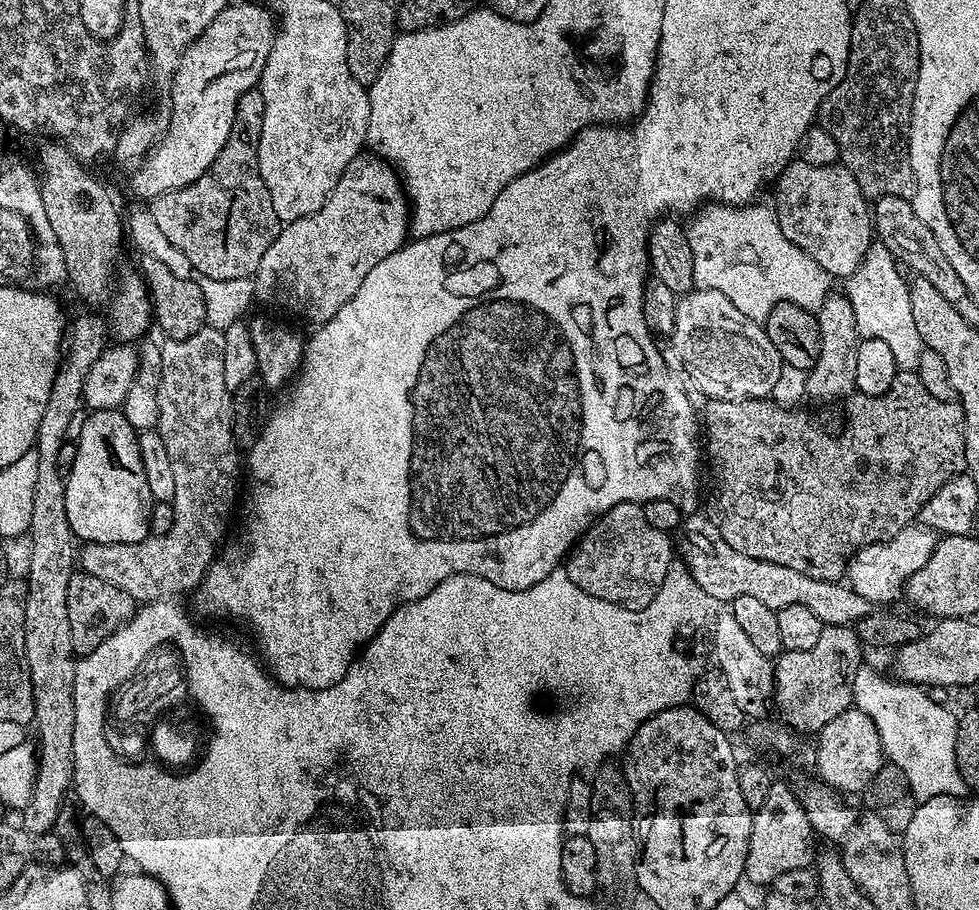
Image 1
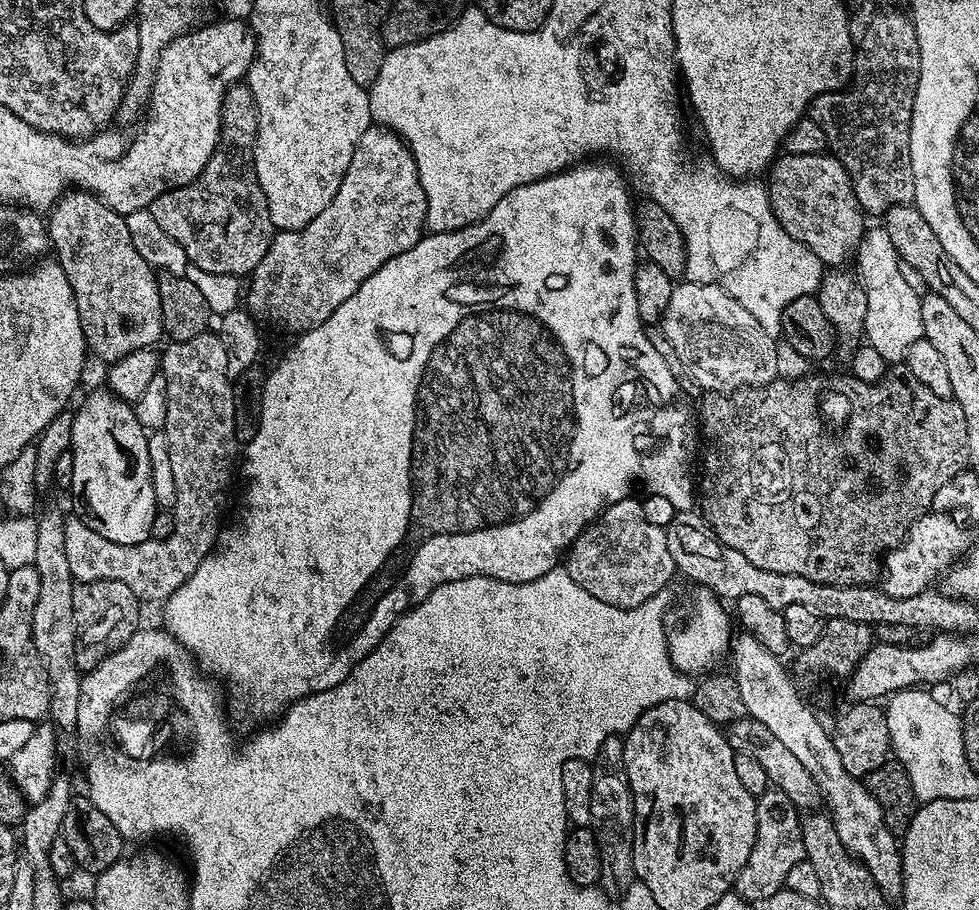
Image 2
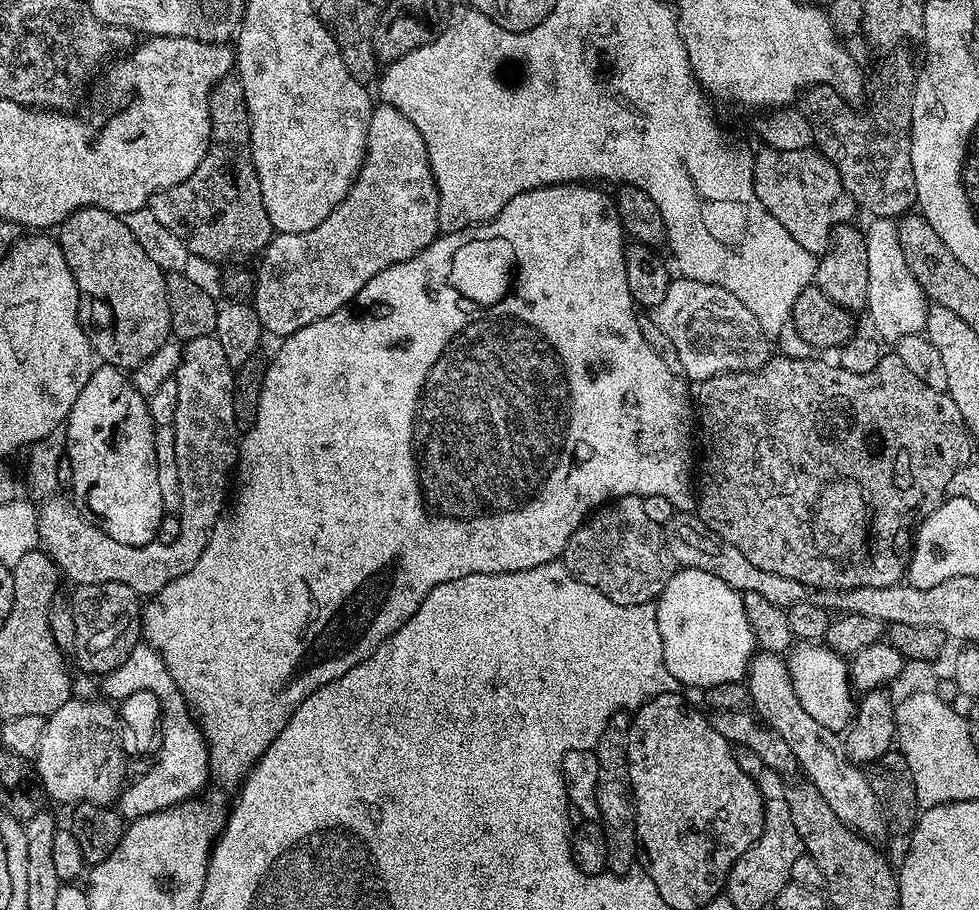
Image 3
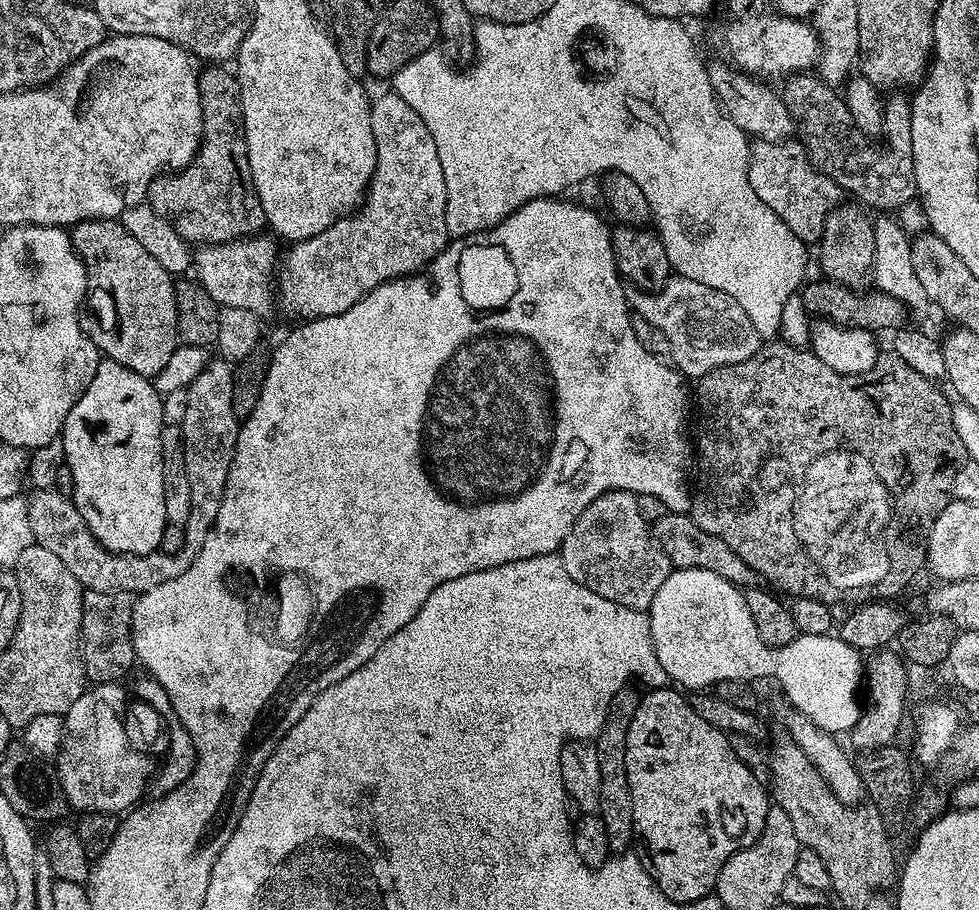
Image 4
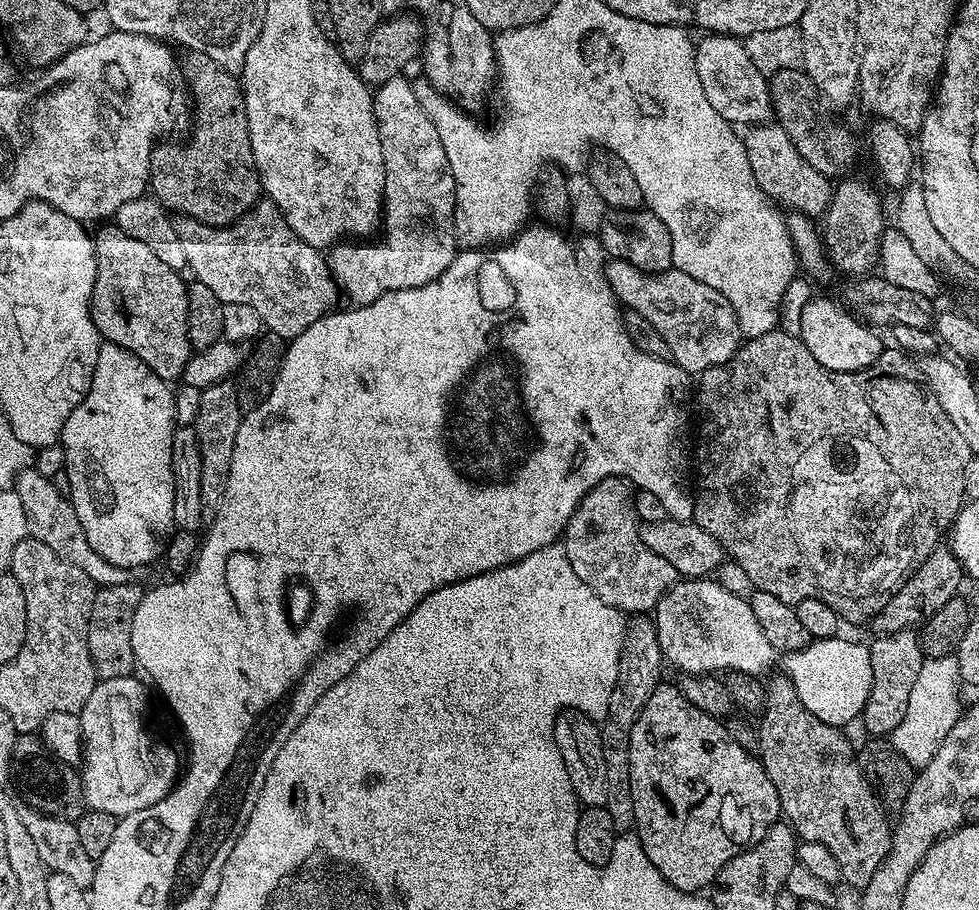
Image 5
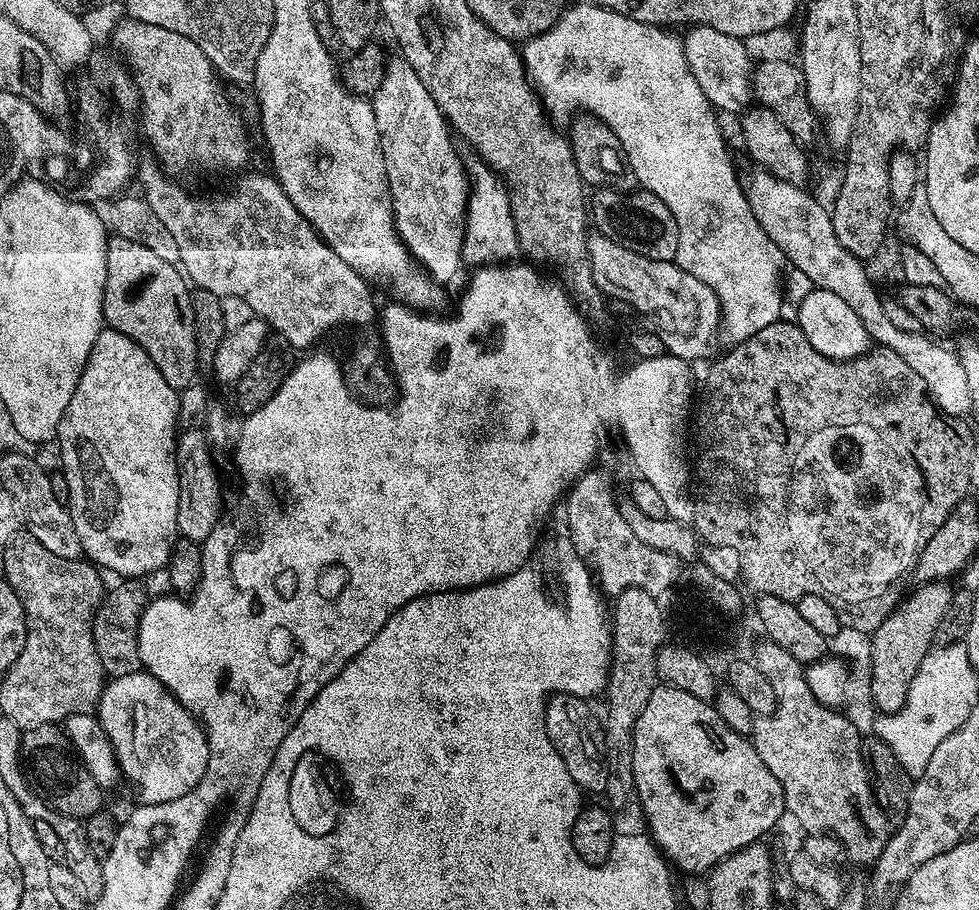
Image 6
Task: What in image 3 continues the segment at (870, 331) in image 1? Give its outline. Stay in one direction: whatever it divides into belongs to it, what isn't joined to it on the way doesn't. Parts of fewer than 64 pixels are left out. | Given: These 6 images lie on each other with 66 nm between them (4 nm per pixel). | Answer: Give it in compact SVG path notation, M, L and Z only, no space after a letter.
M873 217L864 230L866 262L869 271L867 283L867 313L875 330L886 340L897 342L902 337L926 330L929 301L920 283L910 271L898 240L897 221L891 217Z

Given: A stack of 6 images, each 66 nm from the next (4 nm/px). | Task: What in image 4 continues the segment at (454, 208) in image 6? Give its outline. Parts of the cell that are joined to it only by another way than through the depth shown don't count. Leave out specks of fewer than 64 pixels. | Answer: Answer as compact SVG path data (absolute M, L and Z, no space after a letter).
M395 94L380 96L371 101L372 129L376 143L376 173L368 191L351 216L343 221L348 232L329 230L297 240L288 253L283 253L278 264L278 304L288 316L300 315L304 320L317 320L319 316L333 316L350 310L359 300L379 284L411 276L427 269L438 253L450 243L446 226L446 178L442 176L442 162L438 146L426 128L402 97Z

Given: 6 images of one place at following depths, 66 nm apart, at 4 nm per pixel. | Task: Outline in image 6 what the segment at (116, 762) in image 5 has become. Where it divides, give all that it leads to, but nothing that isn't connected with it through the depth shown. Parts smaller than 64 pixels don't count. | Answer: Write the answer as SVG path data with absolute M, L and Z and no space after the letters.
M143 670L111 677L94 712L116 751L123 779L137 784L140 804L170 802L198 786L208 765L204 729L158 678Z

